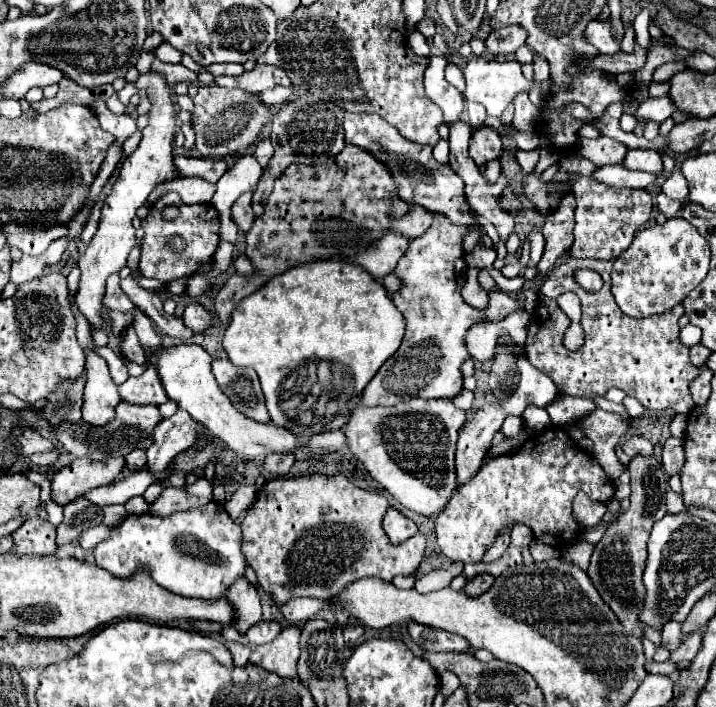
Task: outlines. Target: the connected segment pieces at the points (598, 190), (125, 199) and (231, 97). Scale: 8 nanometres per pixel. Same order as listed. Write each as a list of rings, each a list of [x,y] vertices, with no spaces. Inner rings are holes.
[[[570,174],[571,191],[577,199],[575,209],[575,243],[573,257],[613,259],[619,257],[633,241],[633,235],[643,229],[651,217],[653,199],[645,189],[611,189],[591,177]]]
[[[149,71],[149,73],[139,75],[139,89],[145,91],[149,101],[151,101],[151,109],[147,113],[149,123],[143,129],[143,137],[141,137],[141,143],[139,143],[137,151],[123,161],[119,177],[113,185],[113,193],[107,197],[107,201],[101,209],[99,229],[97,229],[95,237],[91,239],[91,243],[87,245],[87,249],[83,251],[83,255],[79,257],[79,263],[77,263],[79,269],[81,269],[81,281],[79,281],[79,289],[75,293],[75,305],[81,311],[81,315],[89,321],[91,333],[107,327],[107,321],[101,317],[101,309],[103,309],[101,301],[103,301],[103,295],[105,295],[107,277],[113,275],[113,273],[119,273],[125,267],[129,251],[137,245],[135,243],[135,229],[131,225],[137,207],[141,207],[145,203],[145,199],[155,189],[157,183],[175,177],[171,141],[177,133],[177,109],[175,109],[175,103],[173,103],[171,87],[169,87],[163,73]]]
[[[201,85],[191,117],[193,131],[197,135],[195,147],[203,157],[223,157],[233,153],[245,153],[249,145],[257,141],[261,135],[263,125],[267,123],[271,115],[271,107],[259,101],[259,97],[253,93],[243,93],[243,89],[225,89],[219,85]]]

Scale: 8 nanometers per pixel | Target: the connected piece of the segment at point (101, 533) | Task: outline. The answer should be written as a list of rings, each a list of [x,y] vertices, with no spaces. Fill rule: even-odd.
[[[97,525],[97,527],[91,527],[91,529],[87,529],[85,533],[81,533],[79,543],[81,543],[81,547],[83,547],[85,551],[93,551],[97,543],[101,543],[101,541],[105,541],[105,539],[109,537],[109,533],[111,533],[111,527],[107,527],[107,525]]]

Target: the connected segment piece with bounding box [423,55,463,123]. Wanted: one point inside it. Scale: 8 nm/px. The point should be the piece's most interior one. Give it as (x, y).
(444, 95)

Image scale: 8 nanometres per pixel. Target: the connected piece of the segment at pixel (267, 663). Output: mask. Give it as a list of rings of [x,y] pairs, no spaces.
[[[295,625],[285,627],[275,641],[255,647],[249,663],[265,671],[277,673],[279,677],[295,677],[299,659],[299,633],[301,629]]]

